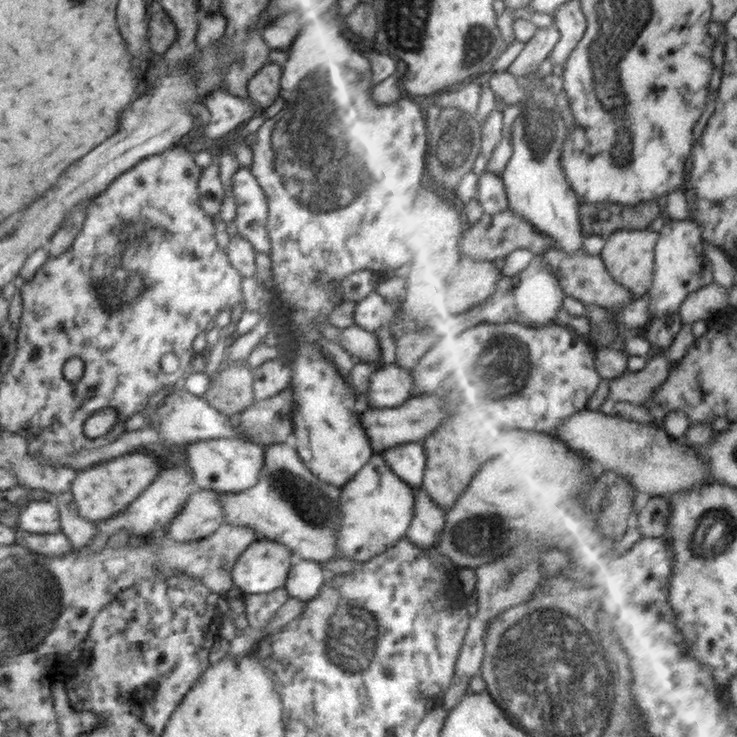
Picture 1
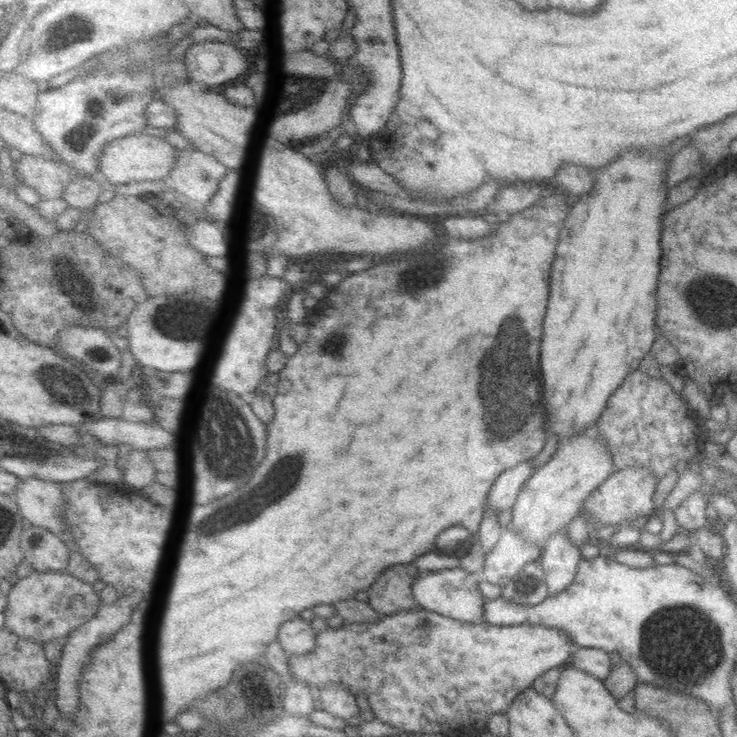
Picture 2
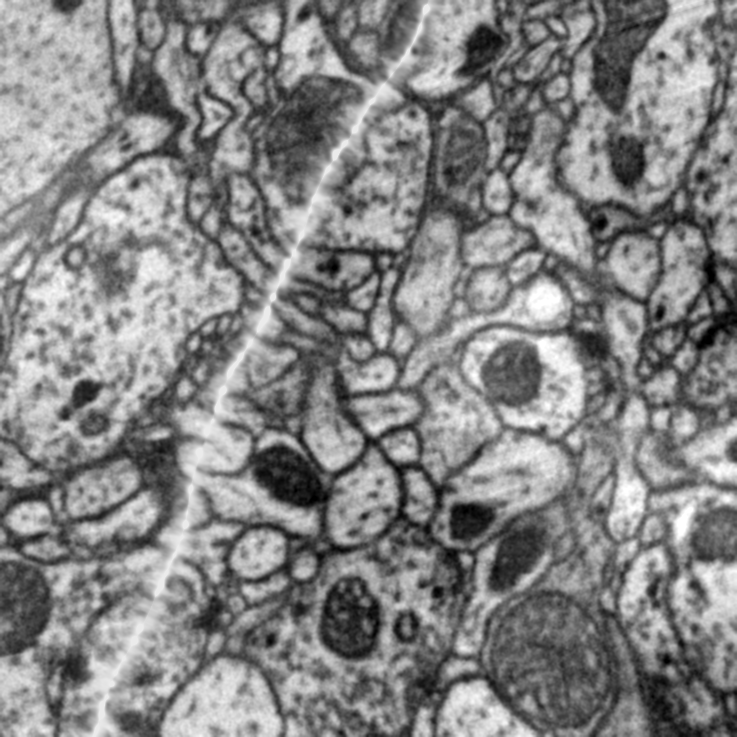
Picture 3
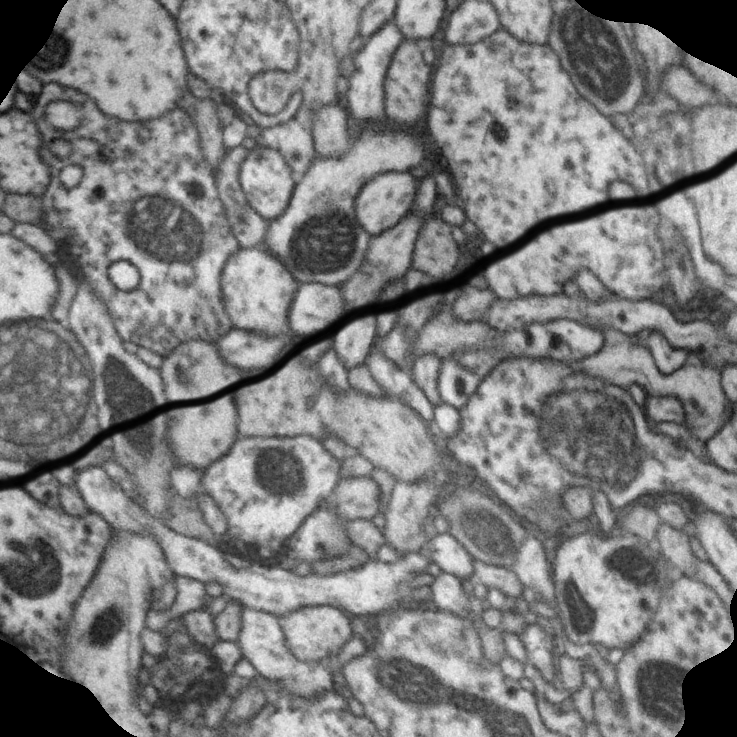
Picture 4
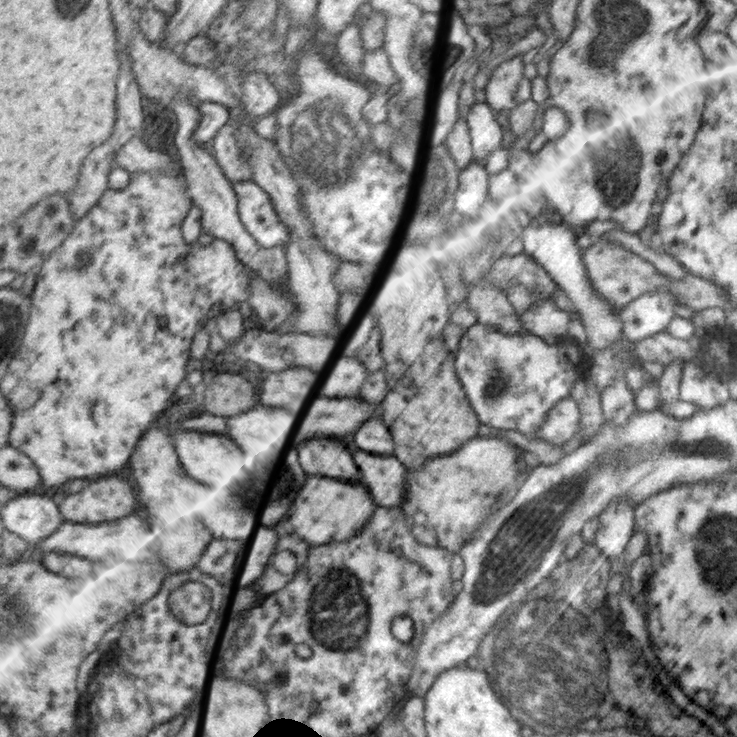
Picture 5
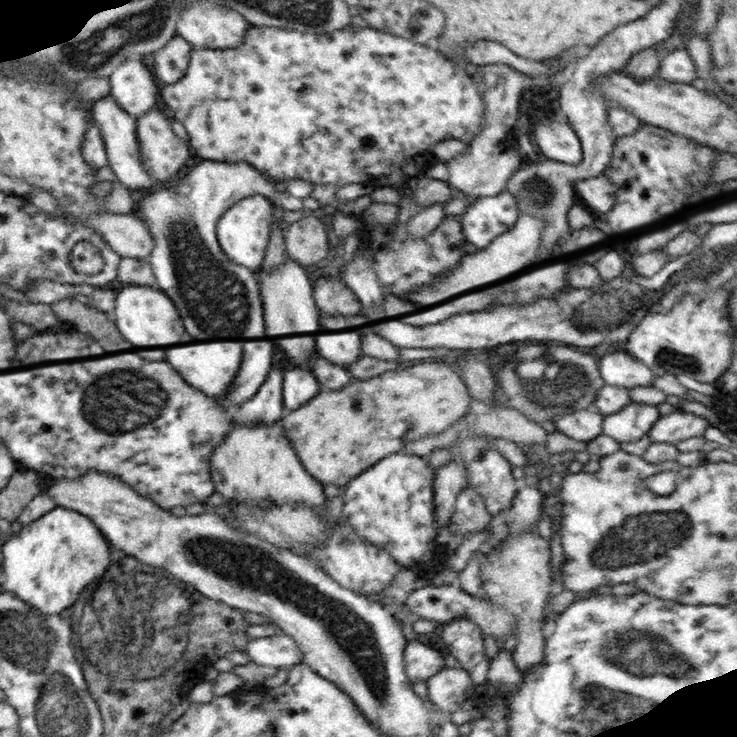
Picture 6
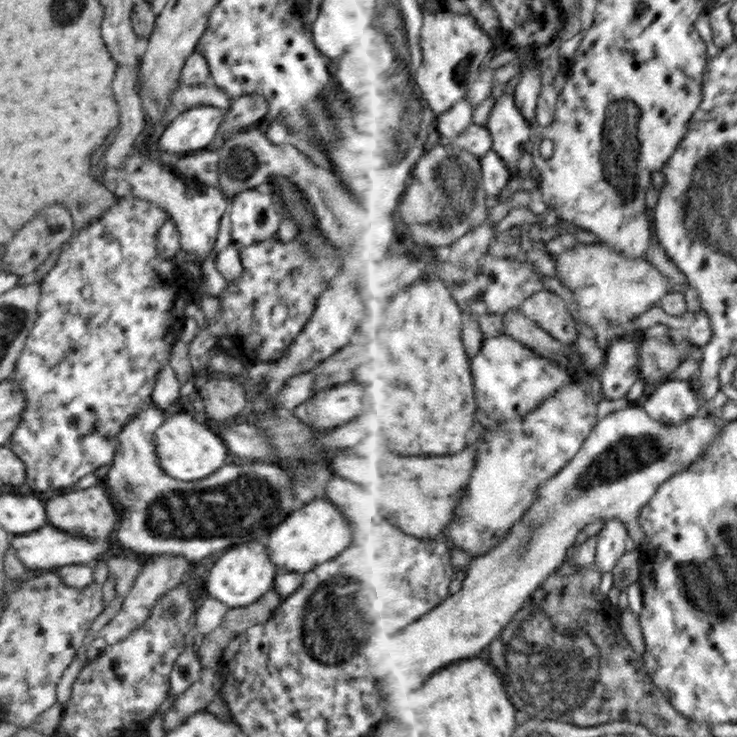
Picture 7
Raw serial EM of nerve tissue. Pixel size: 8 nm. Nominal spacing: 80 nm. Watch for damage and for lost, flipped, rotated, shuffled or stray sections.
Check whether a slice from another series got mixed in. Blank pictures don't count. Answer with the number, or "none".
2

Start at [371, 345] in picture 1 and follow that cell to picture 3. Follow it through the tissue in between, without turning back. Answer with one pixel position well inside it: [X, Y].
[355, 323]

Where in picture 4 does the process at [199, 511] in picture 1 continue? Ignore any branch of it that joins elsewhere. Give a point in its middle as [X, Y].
[329, 135]

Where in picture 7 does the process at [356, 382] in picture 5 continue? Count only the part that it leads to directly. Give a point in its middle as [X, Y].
[332, 407]

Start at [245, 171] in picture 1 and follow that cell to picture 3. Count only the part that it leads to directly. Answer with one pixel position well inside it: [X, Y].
[248, 210]

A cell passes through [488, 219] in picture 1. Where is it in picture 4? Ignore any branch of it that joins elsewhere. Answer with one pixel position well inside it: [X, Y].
[403, 532]

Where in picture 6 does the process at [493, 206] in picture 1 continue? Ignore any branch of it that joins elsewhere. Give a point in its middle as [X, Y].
[584, 427]

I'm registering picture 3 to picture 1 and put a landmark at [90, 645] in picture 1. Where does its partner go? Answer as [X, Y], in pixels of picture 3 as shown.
[83, 644]

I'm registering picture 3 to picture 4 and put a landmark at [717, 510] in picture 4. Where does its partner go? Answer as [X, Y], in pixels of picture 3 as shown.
[316, 0]

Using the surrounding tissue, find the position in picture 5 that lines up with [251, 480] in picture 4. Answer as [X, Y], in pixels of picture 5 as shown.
[520, 398]

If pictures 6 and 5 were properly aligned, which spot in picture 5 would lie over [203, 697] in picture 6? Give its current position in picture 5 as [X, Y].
[638, 621]

